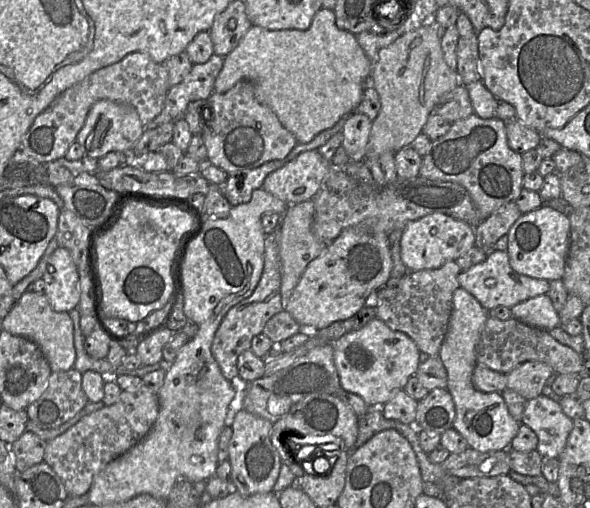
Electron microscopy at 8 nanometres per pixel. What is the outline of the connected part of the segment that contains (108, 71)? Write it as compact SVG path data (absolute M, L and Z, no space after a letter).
M133 52L106 66L62 92L41 112L23 135L19 149L42 164L65 158L70 145L85 124L91 107L100 100L110 100L136 109L143 126L147 126L163 109L170 89L168 70L148 55Z

